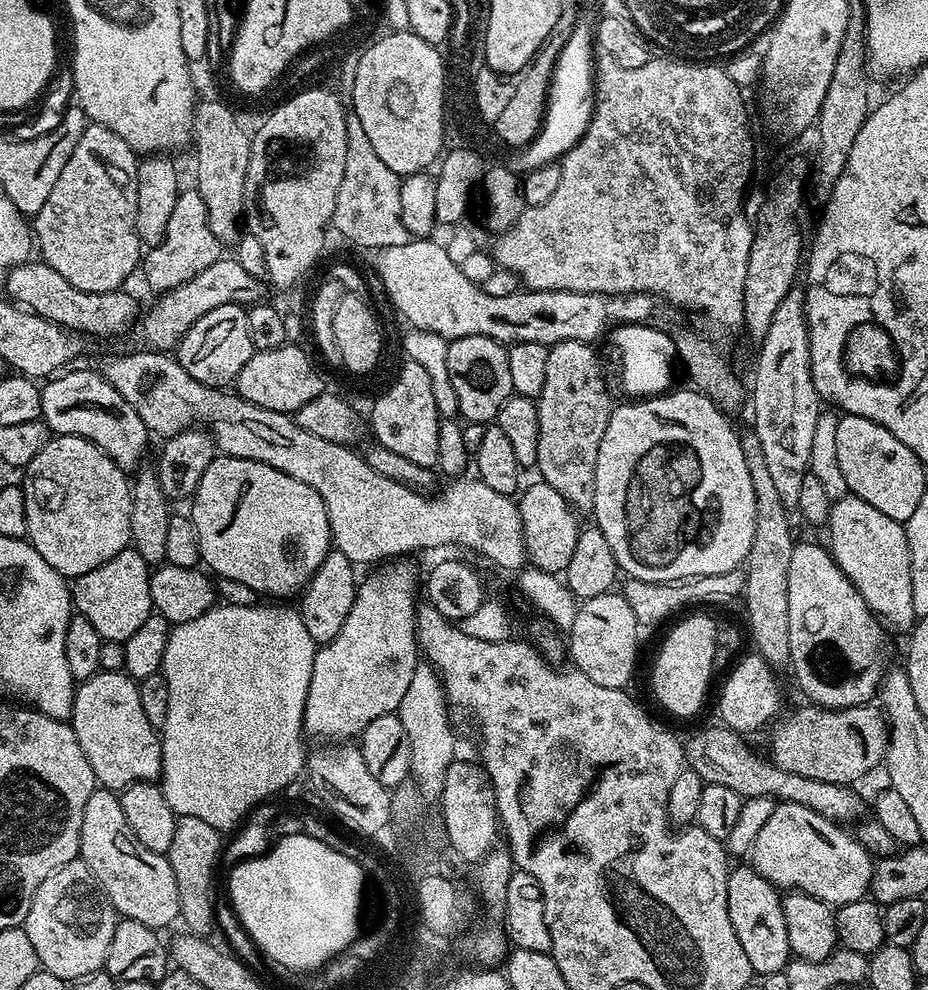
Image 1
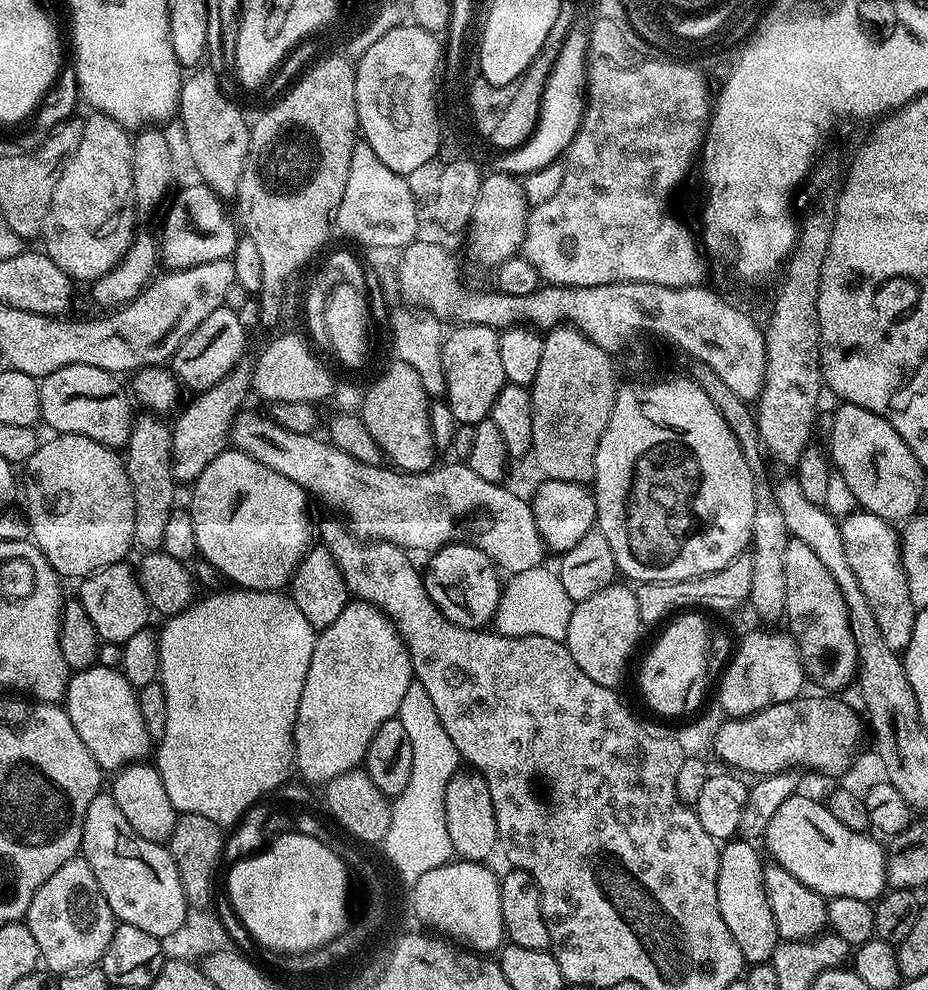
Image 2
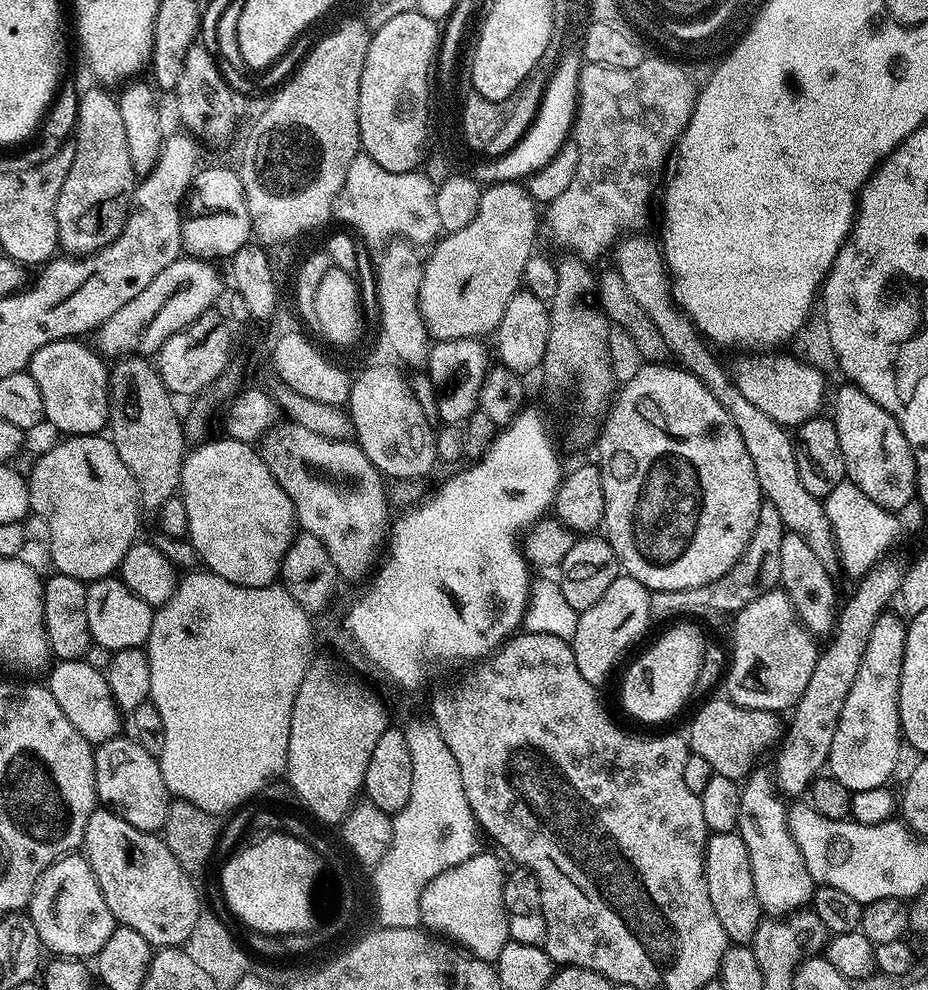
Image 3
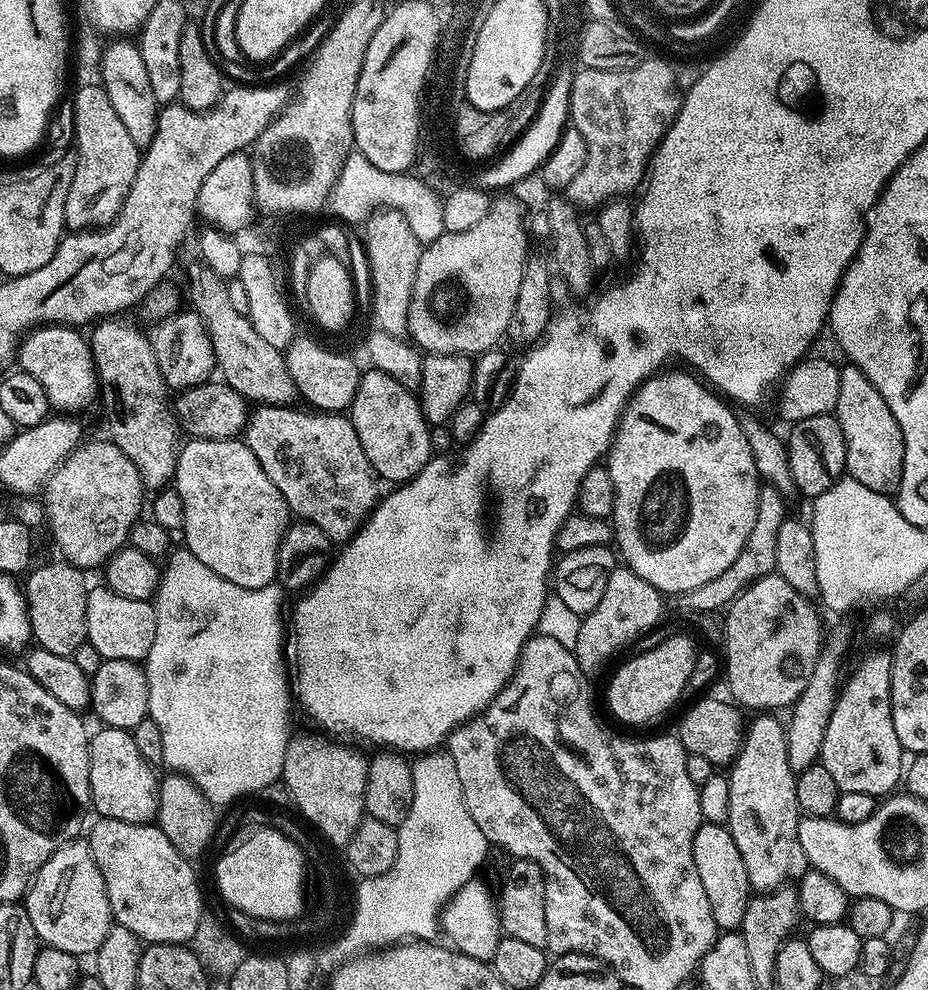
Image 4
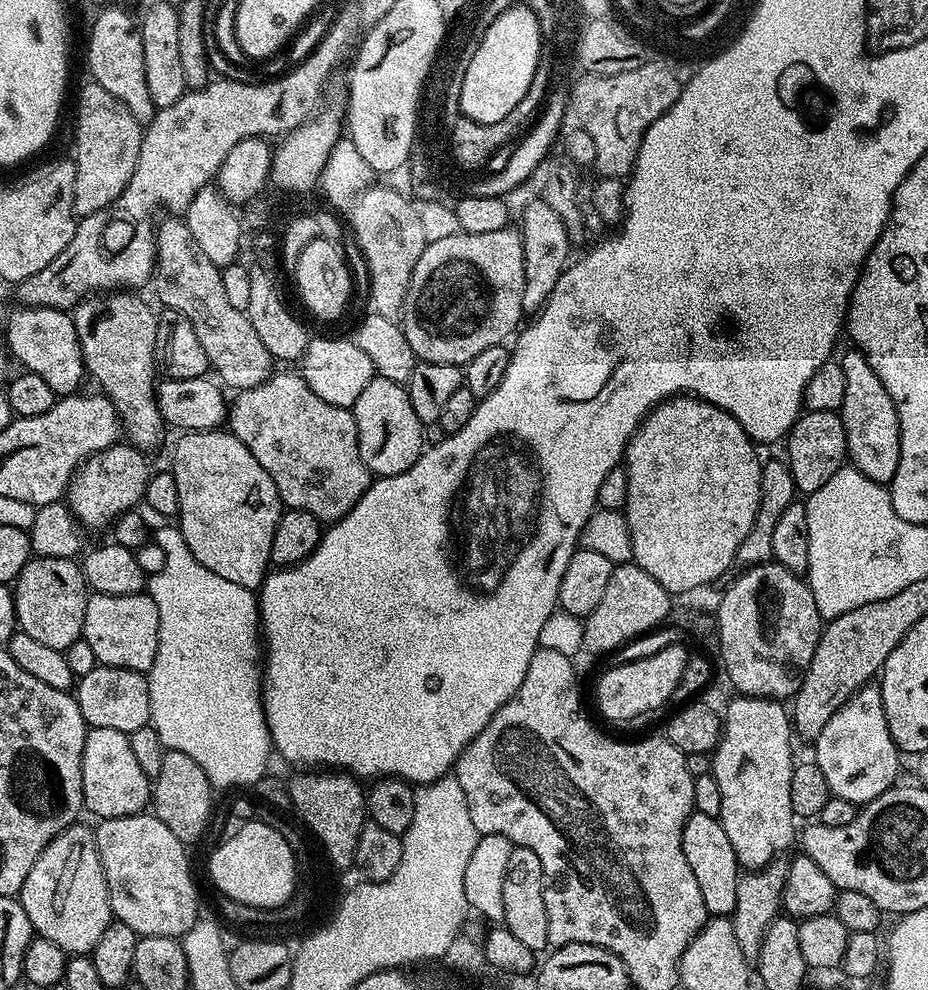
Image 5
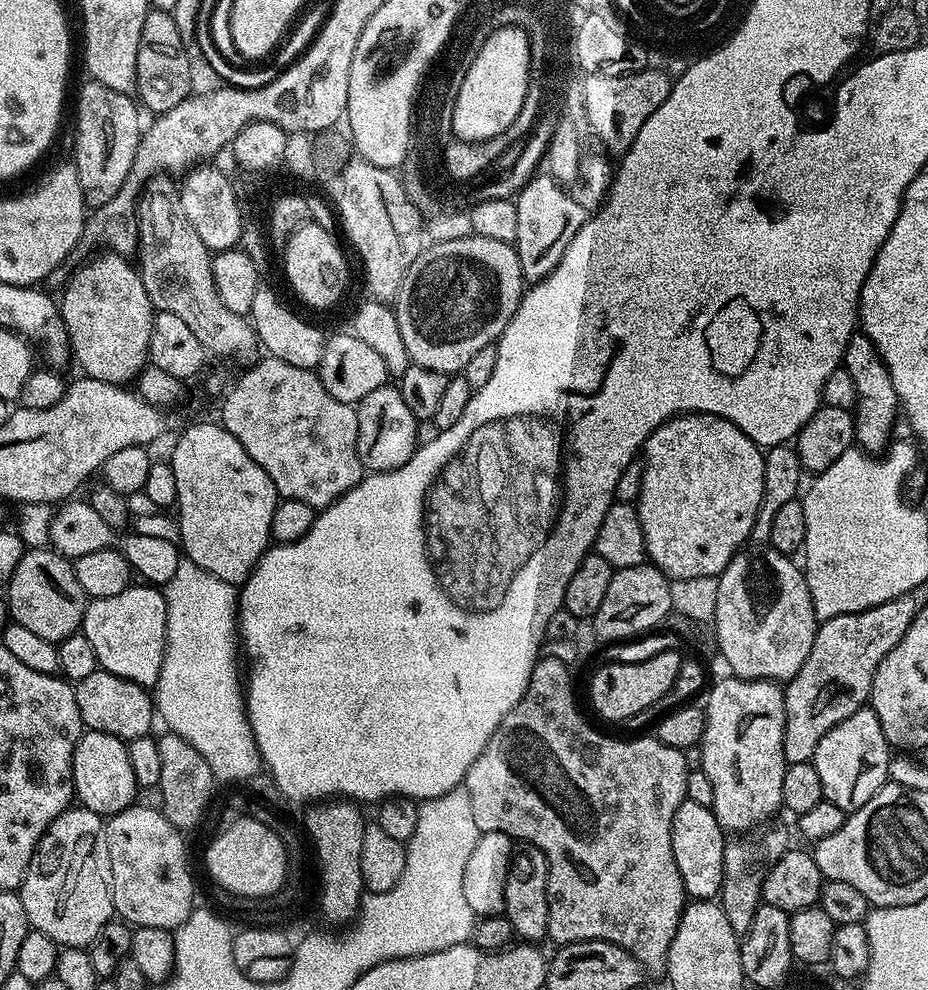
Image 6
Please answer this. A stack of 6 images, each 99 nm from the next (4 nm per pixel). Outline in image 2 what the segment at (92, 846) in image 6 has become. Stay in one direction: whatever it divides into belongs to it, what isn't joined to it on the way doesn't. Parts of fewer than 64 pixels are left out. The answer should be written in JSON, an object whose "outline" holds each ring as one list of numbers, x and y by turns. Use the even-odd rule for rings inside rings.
{"outline":[[77,858,66,862,66,866,58,866,38,886,38,894,34,894,34,902,28,907,26,923,30,934,34,934,34,942,38,942,43,967,52,974,67,974,99,965,118,921,94,878,94,870,83,858]]}

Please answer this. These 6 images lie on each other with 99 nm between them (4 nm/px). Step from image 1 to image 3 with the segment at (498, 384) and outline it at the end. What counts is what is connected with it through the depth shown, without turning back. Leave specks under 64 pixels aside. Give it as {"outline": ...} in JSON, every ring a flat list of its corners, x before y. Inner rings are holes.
{"outline":[[476,338,437,340,429,347,426,371,438,394,438,414,444,424,463,425,478,411,482,384,490,367,490,352]]}

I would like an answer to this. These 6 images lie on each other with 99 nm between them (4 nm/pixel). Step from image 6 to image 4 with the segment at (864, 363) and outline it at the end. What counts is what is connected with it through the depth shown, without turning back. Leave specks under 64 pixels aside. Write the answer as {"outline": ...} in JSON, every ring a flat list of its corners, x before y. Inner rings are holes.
{"outline":[[845,363,840,368,838,382,838,402,834,413,837,422,842,426,842,434,846,438,847,475,853,480,862,482,862,486,870,486,870,490,880,492,884,496,892,496,900,488,902,482,902,466,904,465,904,439,902,430,890,414,890,406,874,390,874,386,853,364]]}

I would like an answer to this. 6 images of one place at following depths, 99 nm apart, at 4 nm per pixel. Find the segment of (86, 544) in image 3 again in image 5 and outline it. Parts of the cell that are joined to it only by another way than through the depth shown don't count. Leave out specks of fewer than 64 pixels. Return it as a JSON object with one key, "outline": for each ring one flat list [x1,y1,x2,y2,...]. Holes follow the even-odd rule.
{"outline":[[117,442,111,448,91,456,76,469,68,485,66,504,85,529,106,529,117,517,135,509,143,501,150,469,143,451,127,442]]}

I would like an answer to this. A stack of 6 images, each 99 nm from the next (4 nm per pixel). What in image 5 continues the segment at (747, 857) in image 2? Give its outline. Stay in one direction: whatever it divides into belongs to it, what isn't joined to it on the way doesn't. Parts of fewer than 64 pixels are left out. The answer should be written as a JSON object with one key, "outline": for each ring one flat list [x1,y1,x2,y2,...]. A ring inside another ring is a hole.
{"outline":[[693,811,692,817,682,830,682,854,686,854,686,862,702,890,702,902,709,917,731,917,738,896,737,888,742,869,736,860,734,846,730,846,730,838,726,838,726,830,722,830,719,819,710,814]]}

